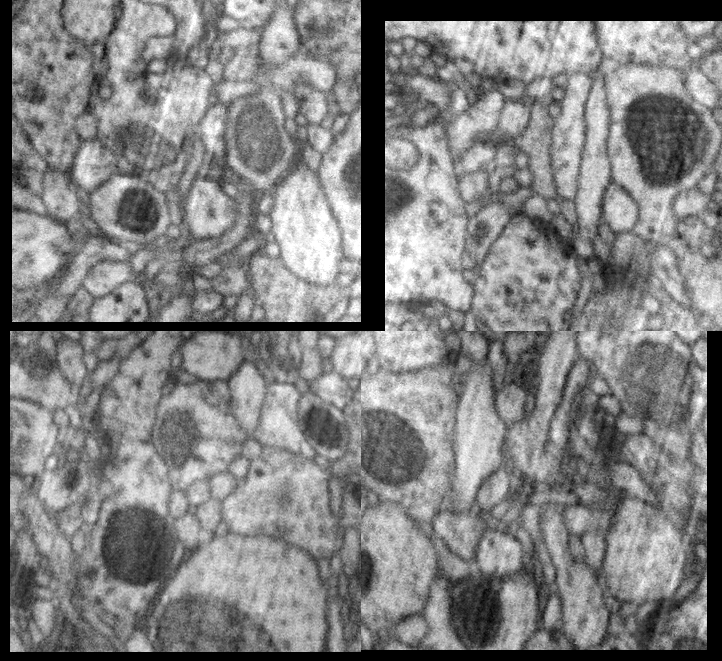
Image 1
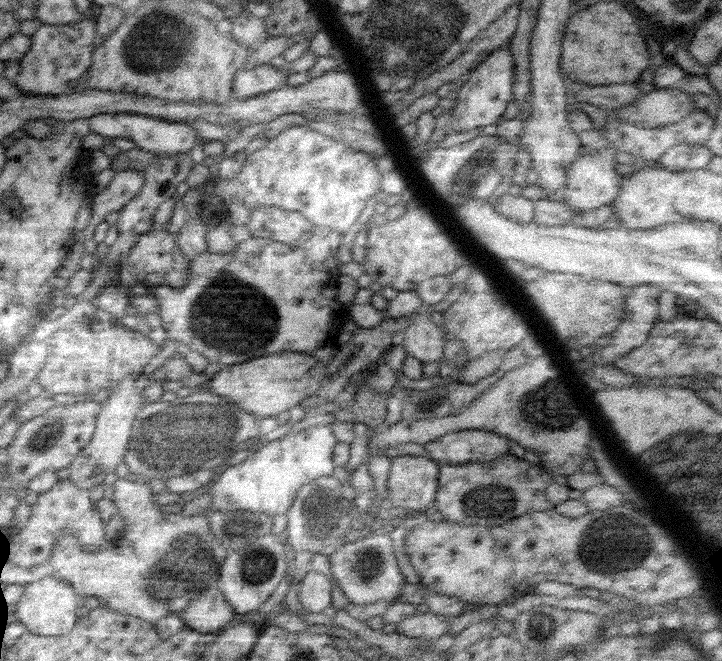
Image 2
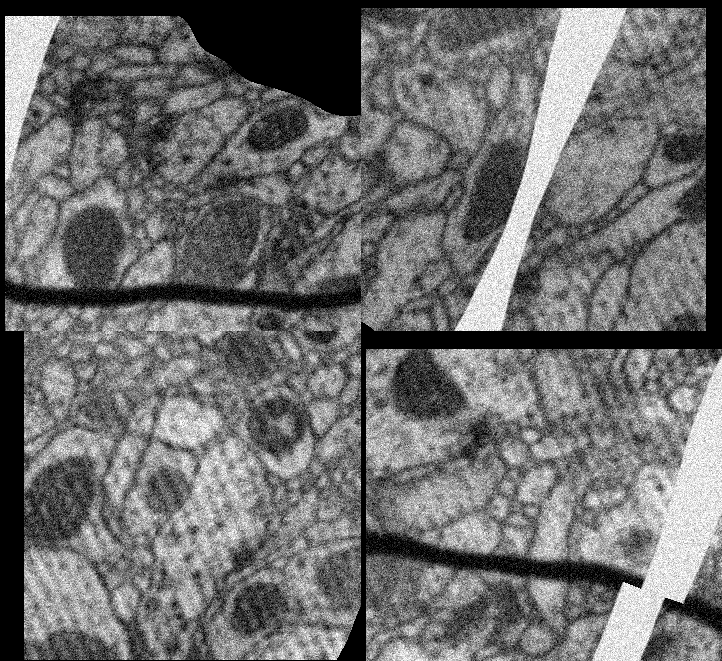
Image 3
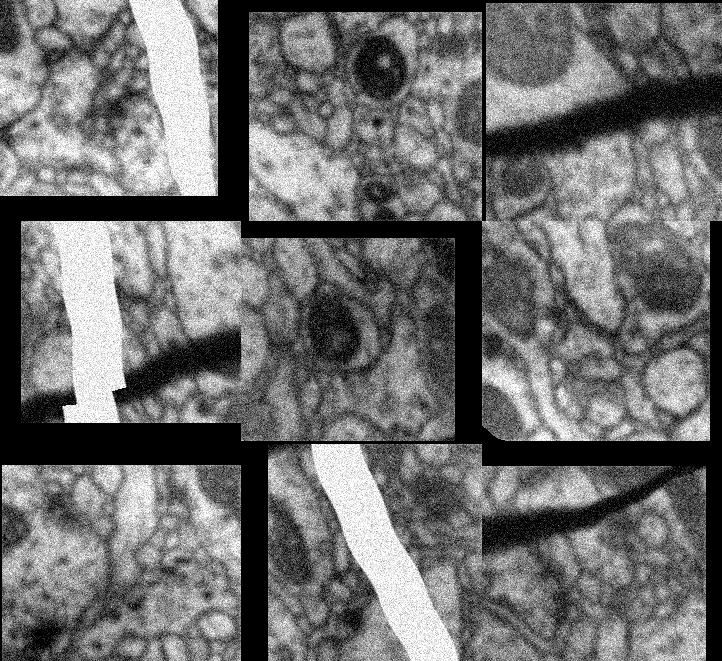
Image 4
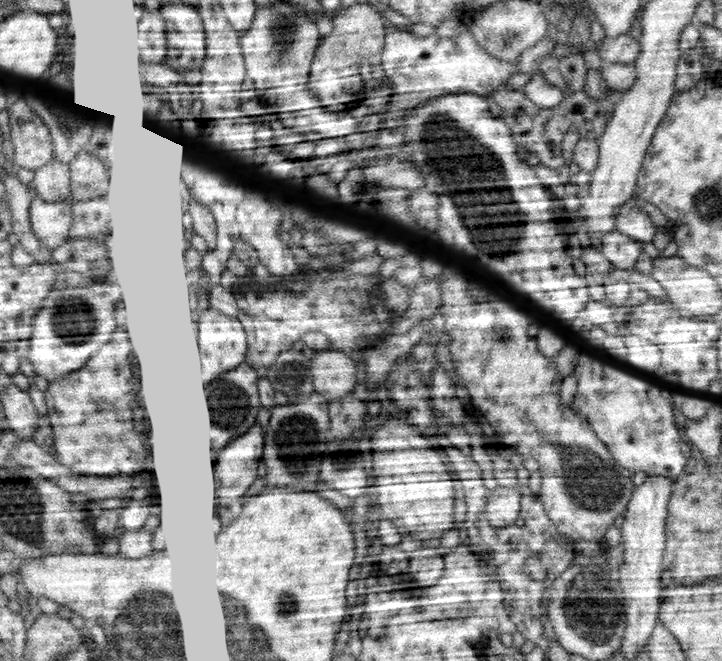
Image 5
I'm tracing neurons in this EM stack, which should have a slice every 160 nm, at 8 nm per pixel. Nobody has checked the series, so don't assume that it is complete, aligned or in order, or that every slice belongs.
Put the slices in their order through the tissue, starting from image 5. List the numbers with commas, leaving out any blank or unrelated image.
5, 4, 3, 2, 1

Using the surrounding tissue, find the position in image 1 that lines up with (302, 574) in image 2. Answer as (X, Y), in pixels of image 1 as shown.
(121, 256)

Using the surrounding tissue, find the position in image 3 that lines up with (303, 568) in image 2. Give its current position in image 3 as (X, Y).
(300, 367)

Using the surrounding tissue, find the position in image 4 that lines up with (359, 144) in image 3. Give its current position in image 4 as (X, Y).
(600, 434)

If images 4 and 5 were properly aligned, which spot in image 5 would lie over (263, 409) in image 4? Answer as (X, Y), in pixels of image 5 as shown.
(664, 543)

